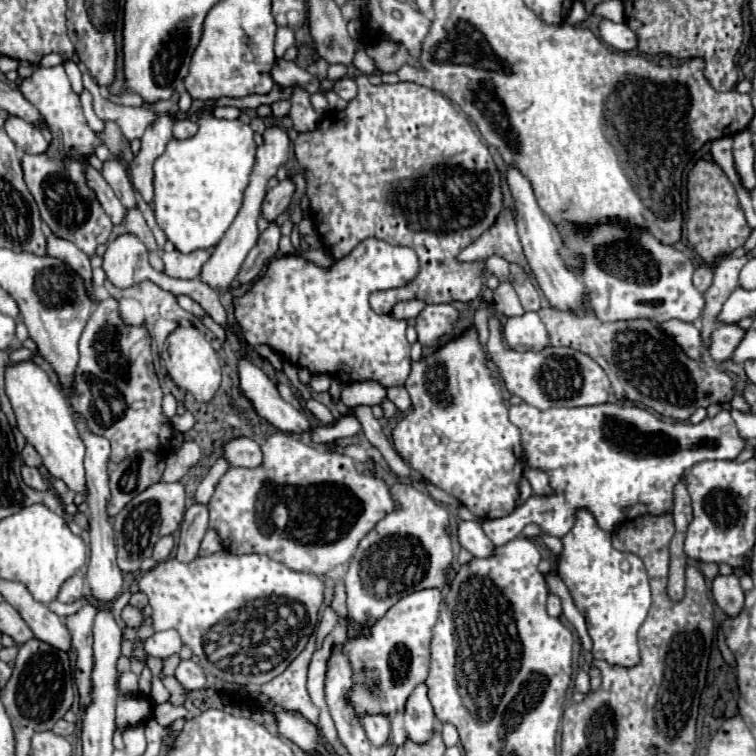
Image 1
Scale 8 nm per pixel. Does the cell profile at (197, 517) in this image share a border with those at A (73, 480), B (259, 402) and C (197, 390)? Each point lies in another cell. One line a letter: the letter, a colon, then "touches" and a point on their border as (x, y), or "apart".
A: apart
B: apart
C: apart

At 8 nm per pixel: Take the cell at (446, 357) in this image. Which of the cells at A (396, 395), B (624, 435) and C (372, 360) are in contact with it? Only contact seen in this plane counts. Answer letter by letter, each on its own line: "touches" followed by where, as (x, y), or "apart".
A: touches (409, 399)
B: touches (520, 434)
C: touches (408, 373)

